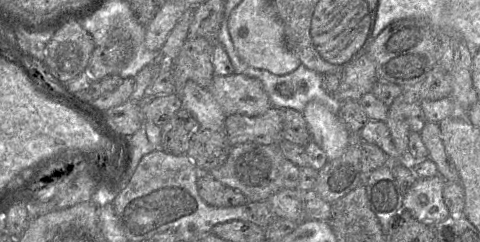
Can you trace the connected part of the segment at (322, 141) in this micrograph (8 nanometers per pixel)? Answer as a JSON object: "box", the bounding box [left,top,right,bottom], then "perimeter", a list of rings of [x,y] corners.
{"box":[303,101,349,161],"perimeter":[[[317,101],[307,103],[303,116],[314,141],[326,154],[328,161],[339,158],[349,142],[349,131],[325,105]]]}

